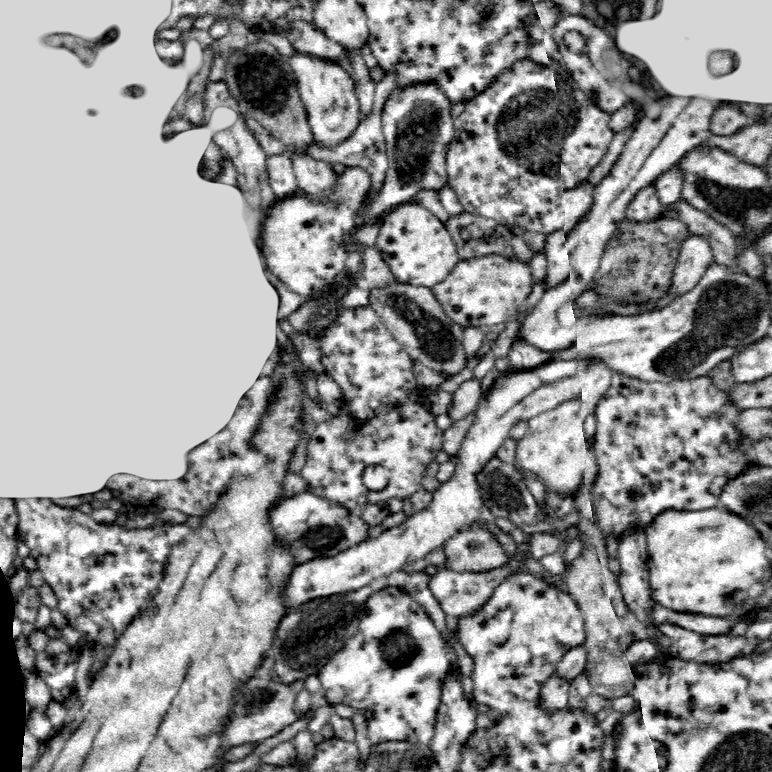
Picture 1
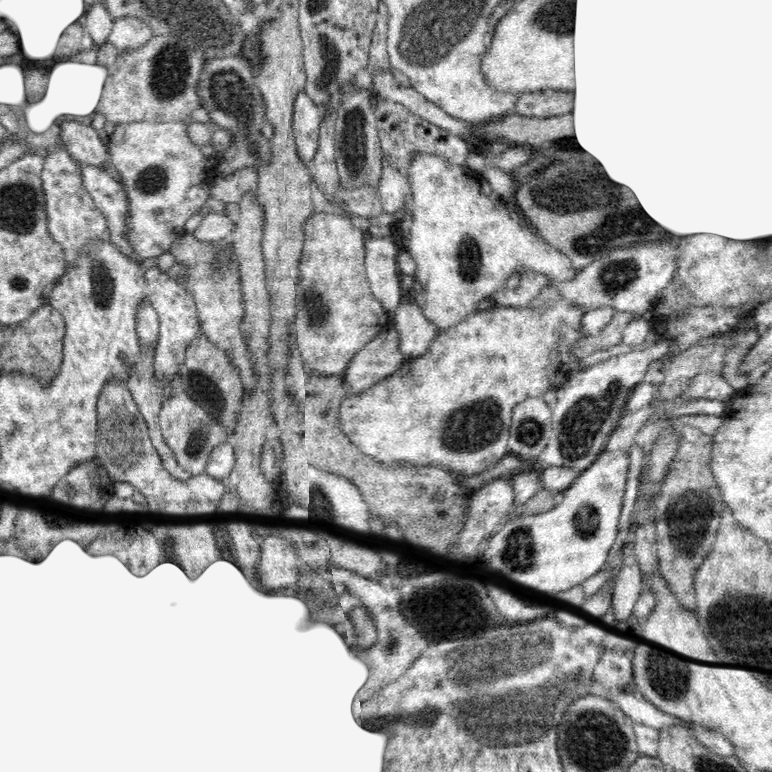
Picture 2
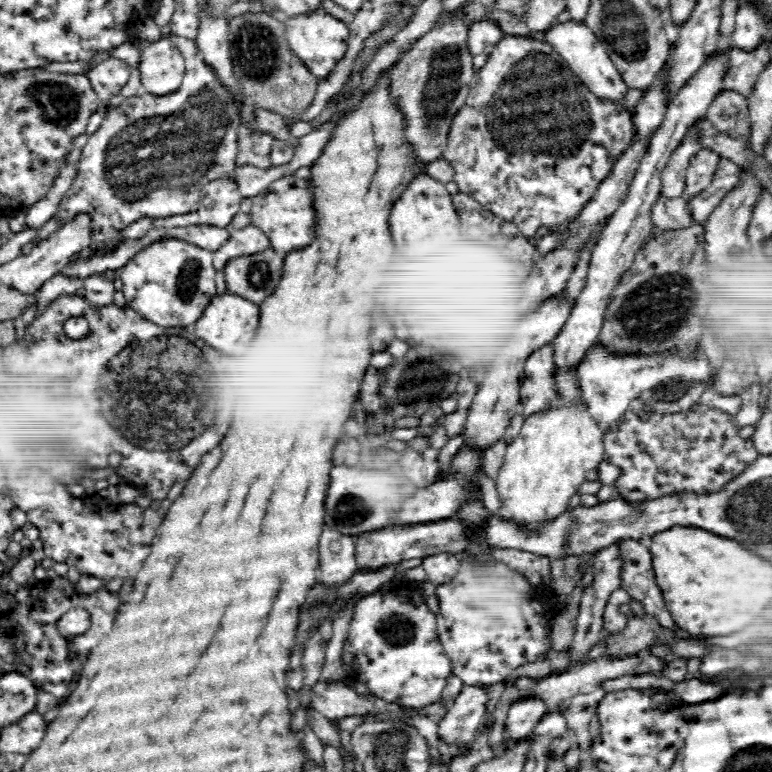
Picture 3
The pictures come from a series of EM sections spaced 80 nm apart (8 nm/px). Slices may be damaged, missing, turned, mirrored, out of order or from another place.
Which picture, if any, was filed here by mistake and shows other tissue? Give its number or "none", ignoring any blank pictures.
2

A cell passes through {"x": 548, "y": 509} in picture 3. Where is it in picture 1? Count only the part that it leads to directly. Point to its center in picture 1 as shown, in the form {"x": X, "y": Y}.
{"x": 559, "y": 448}

